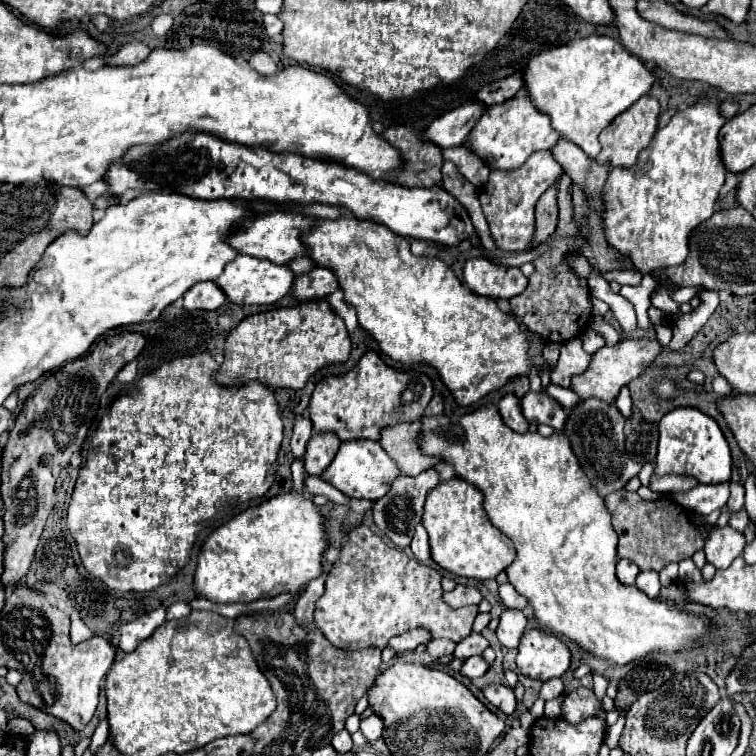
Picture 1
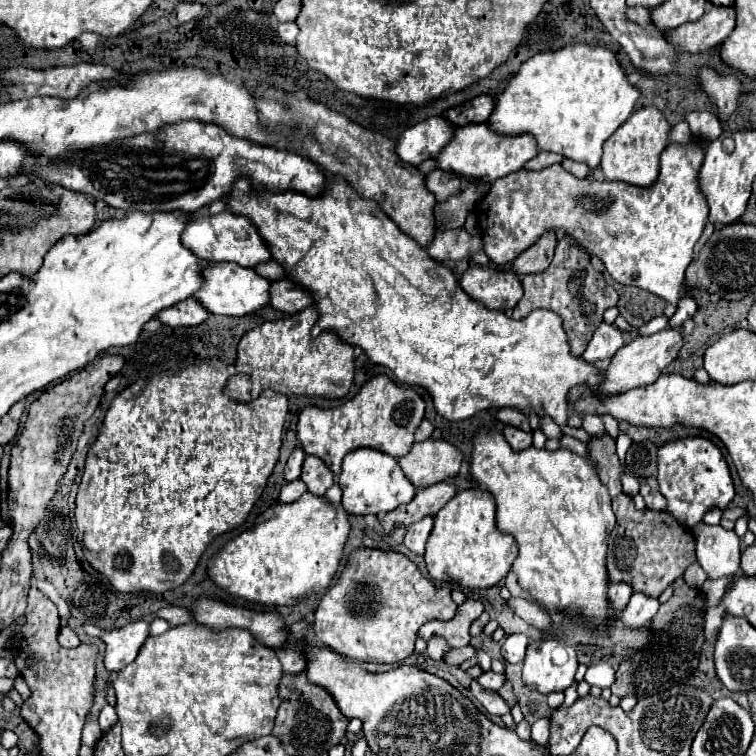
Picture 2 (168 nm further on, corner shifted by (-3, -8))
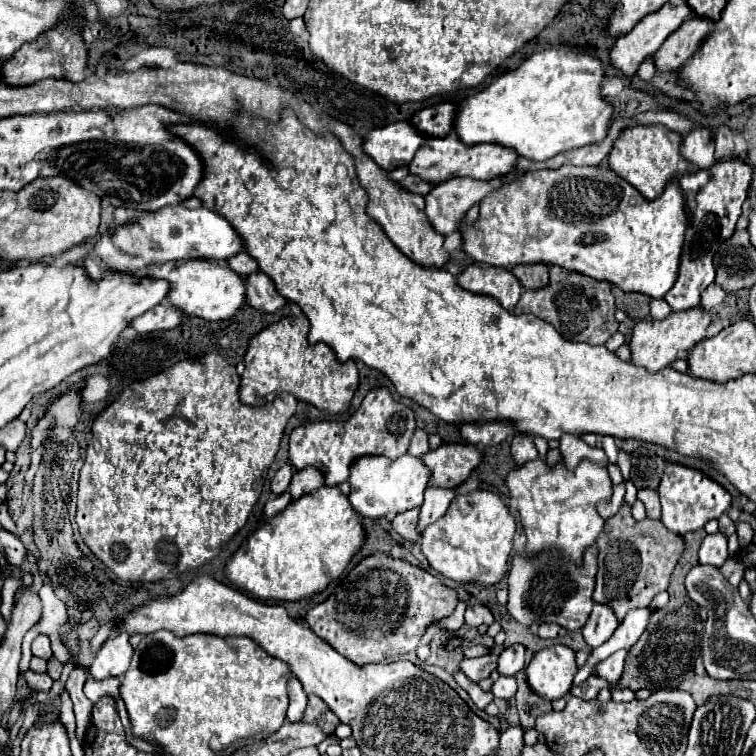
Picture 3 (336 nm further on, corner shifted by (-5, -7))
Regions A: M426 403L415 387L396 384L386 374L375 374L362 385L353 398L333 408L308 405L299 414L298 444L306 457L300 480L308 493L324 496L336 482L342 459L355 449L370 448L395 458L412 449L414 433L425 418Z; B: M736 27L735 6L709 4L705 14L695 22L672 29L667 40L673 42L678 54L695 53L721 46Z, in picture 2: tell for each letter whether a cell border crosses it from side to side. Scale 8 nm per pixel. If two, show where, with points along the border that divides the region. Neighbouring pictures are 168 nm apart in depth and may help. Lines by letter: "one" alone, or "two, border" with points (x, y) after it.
A: two, border (306, 454), (313, 454), (319, 457), (336, 475)
B: one

